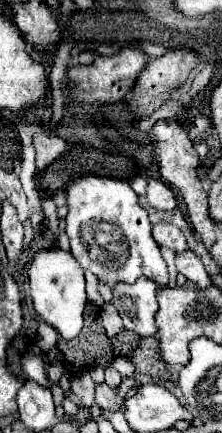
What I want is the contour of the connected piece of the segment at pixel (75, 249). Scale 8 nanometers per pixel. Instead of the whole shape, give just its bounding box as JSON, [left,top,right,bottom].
[65,176,169,288]

